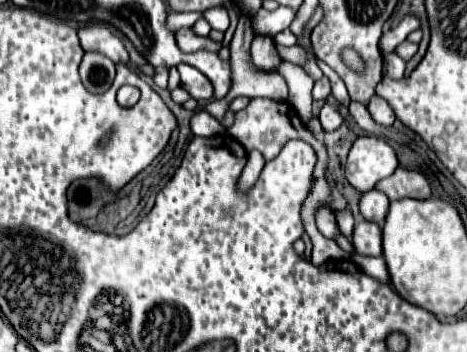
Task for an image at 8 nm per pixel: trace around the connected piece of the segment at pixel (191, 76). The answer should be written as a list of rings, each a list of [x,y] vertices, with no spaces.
[[[178,65],[180,71],[180,85],[196,99],[196,101],[206,101],[214,97],[214,87],[208,81],[208,77],[204,77],[204,73],[200,73],[198,69],[190,67],[190,65]]]

